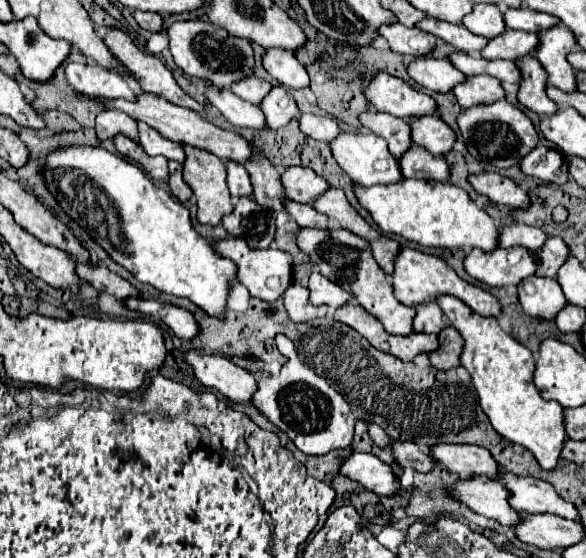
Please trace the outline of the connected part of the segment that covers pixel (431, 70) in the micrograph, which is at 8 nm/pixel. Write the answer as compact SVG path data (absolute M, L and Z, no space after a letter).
M422 57L412 61L408 65L408 71L418 85L436 93L450 93L456 85L466 83L466 75L458 71L448 59Z

